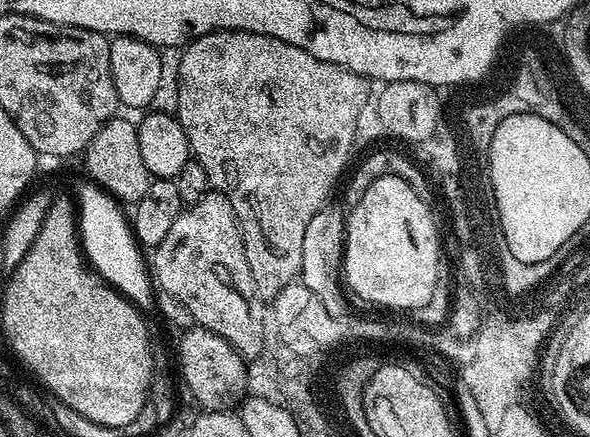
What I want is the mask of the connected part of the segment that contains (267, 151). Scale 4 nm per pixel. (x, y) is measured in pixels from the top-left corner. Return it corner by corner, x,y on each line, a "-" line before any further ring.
212,32
206,36
201,36
198,40
190,40
184,45
181,53
181,65
179,66
179,106
175,113
178,122
183,126
183,134
187,134
187,142
189,143
192,155
203,166
203,170
207,170
207,178
209,179
212,191
222,192
227,198
227,202
231,202
231,210
235,210
237,215
237,224
241,227
241,237
243,238
243,246
247,254
247,262
251,270
251,278
253,279
253,291
258,297
261,296
265,302
271,302
281,291
289,284
294,283
298,279
301,263
303,262
303,234
307,234
307,226
311,223
311,218
315,218
315,214
320,208
326,207
329,191
333,188
333,183
341,176
341,171
345,168
345,163
349,160
349,151
353,148
353,135
357,132
357,119
361,116
361,111
365,108
365,103
370,103
371,92
369,96
370,81
364,76
348,72
347,69
339,67
337,64
328,64
319,58
315,58
315,54
307,54
307,50
299,50
299,46
291,46
291,42
283,42
279,38
271,38
263,34
255,34
254,32

